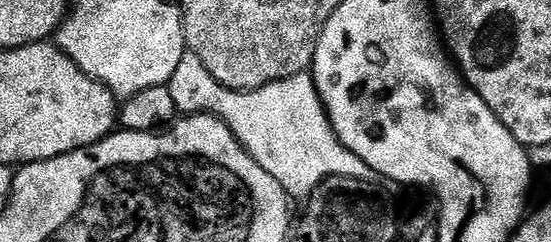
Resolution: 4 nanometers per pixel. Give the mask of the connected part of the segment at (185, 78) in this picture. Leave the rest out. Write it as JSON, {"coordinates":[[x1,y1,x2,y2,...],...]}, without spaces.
{"coordinates":[[187,53,183,57,183,61,179,61,175,73,171,73,167,86,178,112,182,116,213,115,215,118,223,120,252,159,263,169,267,169,267,173,271,173,271,177,275,177,275,181,279,181,279,185,285,190,290,200,308,200,320,183,324,183,326,179,334,177,358,179,367,183,374,178,375,172,355,153,347,150,337,139,337,134,329,124,329,114,321,104,317,87,313,84,312,74,306,73,280,79,254,91,232,91,219,85,219,81,215,81,215,77,211,77,211,73,207,73,207,65,203,65,203,61,199,61,199,57]]}

